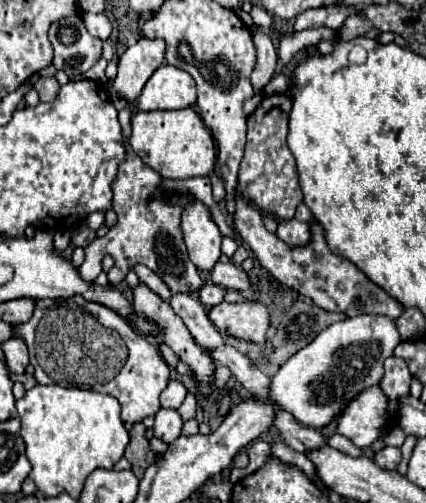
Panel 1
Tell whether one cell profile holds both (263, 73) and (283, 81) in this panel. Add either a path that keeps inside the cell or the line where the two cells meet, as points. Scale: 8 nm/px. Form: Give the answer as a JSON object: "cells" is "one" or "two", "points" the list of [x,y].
{"cells":"two","points":[[262,93],[264,87],[271,81],[271,79],[274,77],[276,73]]}

